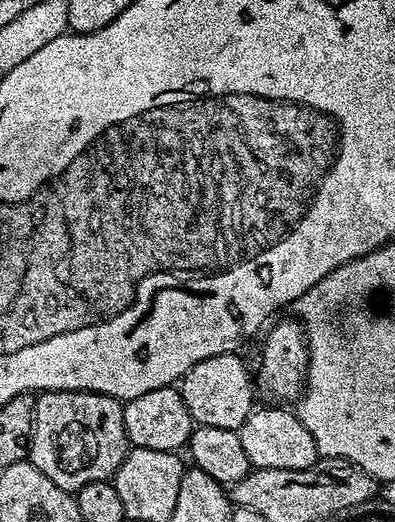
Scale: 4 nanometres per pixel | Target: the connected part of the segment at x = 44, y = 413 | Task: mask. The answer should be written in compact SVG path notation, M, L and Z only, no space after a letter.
M43 392L34 400L34 425L30 431L28 460L56 486L66 492L77 493L93 480L110 480L122 463L128 441L122 425L122 404L112 396L99 392Z

